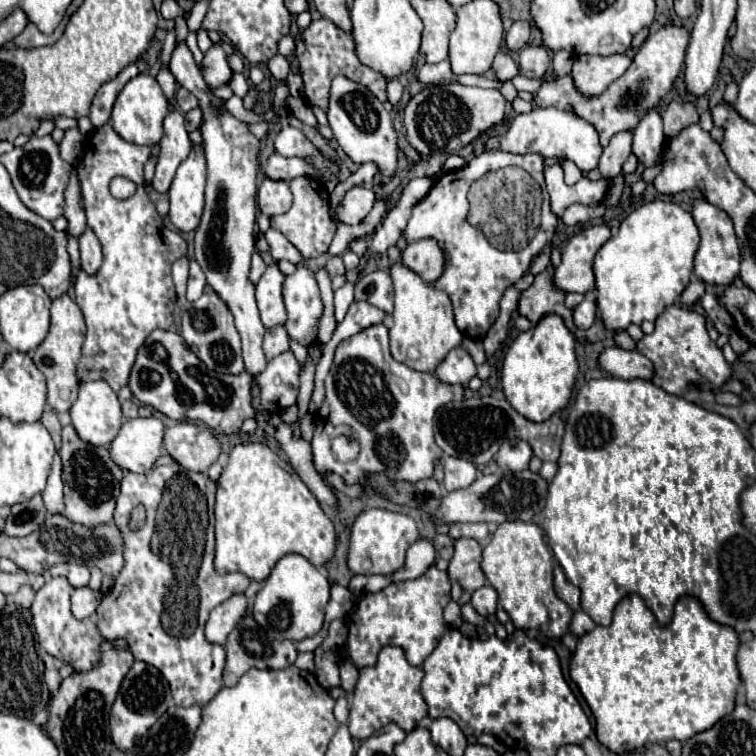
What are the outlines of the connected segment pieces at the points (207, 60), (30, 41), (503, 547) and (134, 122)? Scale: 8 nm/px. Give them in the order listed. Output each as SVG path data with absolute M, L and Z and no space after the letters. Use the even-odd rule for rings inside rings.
M220 42L220 46L212 46L202 60L202 76L210 88L218 88L230 82L232 70L226 62L226 52L232 52L228 42Z
M66 18L62 20L62 24L52 32L52 34L42 34L32 22L24 28L24 32L20 32L20 36L16 36L12 42L18 46L18 48L38 48L38 46L50 46L54 44L62 32L64 32L64 26L66 26Z
M504 522L492 534L482 554L482 572L500 596L500 606L508 612L512 624L520 630L550 626L550 638L562 638L570 630L572 610L564 604L552 586L552 554L544 544L542 528L532 522Z
M142 72L134 76L118 94L114 110L112 110L112 124L114 124L114 130L124 140L134 142L134 144L154 146L162 138L162 122L166 114L168 114L168 98L164 96L160 84L148 72Z

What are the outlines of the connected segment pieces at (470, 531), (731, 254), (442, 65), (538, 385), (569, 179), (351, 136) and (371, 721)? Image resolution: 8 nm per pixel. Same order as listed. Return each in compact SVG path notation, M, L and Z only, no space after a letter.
M472 522L472 524L452 524L448 536L450 538L474 538L474 540L482 540L490 534L488 524L480 524L480 522Z
M706 200L694 202L692 216L700 230L700 248L694 260L694 274L702 278L706 284L716 284L716 286L734 284L740 270L740 248L738 248L738 240L736 240L730 216L724 210L718 210L716 206L708 204Z
M438 62L438 64L424 64L418 70L418 82L420 84L434 84L434 82L446 82L452 80L452 70L450 70L450 62Z
M544 316L536 326L528 332L522 332L506 352L502 366L502 390L506 400L520 412L524 418L532 422L544 422L554 412L562 410L572 396L578 360L576 360L576 340L572 332L566 328L560 316Z
M563 160L561 166L565 172L565 183L567 185L575 184L580 178L582 178L583 173L572 161Z
M336 76L336 80L332 80L326 116L328 116L328 124L334 132L336 142L356 164L376 162L380 168L380 174L384 174L384 176L394 174L396 150L398 150L396 130L392 126L390 114L384 110L382 102L376 96L372 96L372 92L368 88L364 88L362 84L358 84L354 80L348 80L346 76Z
M396 646L382 648L376 666L360 670L350 702L348 718L350 736L356 740L366 740L388 722L396 722L400 728L404 728L404 732L412 732L418 726L418 722L424 716L428 716L428 706L420 694L422 676L424 676L422 668L410 666L400 648Z

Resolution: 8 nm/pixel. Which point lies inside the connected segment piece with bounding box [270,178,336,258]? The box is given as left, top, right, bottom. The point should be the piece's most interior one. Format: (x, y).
(307, 224)

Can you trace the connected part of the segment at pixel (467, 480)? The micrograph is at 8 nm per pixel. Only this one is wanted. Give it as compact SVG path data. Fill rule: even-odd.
M448 456L444 460L444 474L446 474L444 476L444 488L448 492L468 488L468 484L472 484L472 480L476 480L474 464L468 460L454 458L454 456Z

